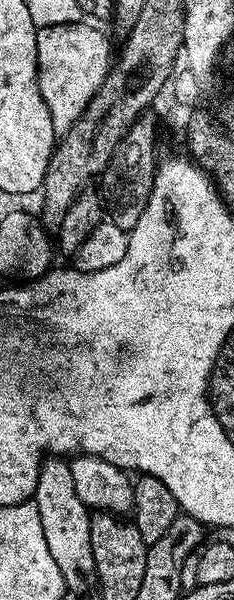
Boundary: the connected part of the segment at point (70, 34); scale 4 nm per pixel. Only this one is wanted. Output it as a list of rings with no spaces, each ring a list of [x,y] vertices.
[[[79,22],[42,28],[36,33],[36,81],[40,83],[40,93],[50,110],[50,118],[57,134],[68,132],[74,122],[82,118],[90,98],[94,98],[94,94],[108,76],[108,40],[95,27],[99,28],[92,22]]]

